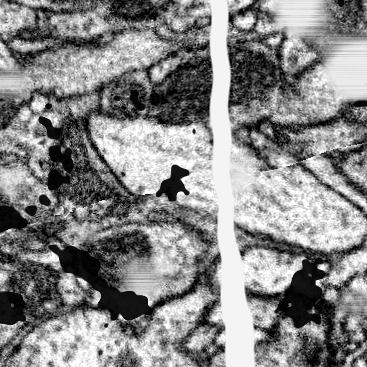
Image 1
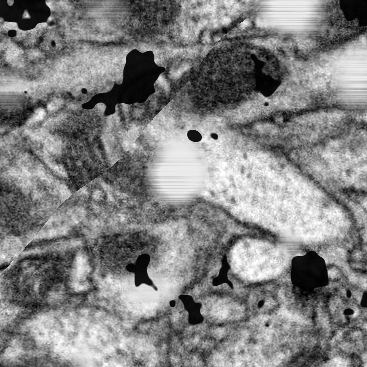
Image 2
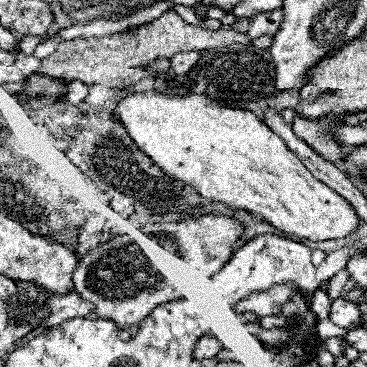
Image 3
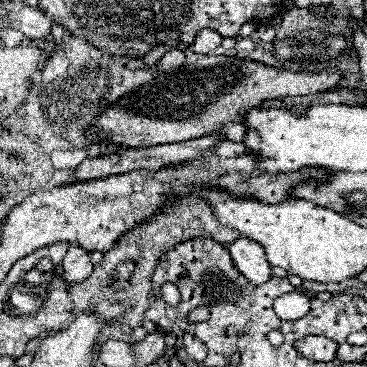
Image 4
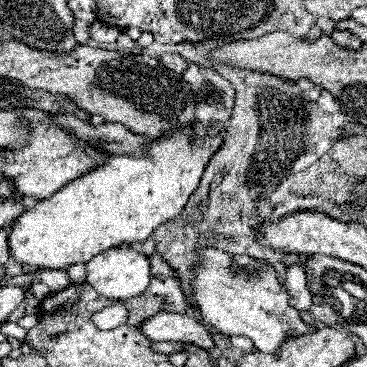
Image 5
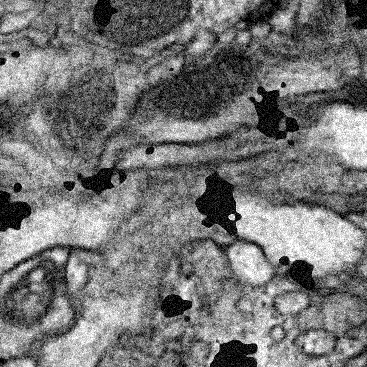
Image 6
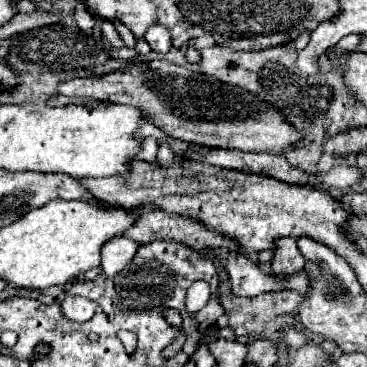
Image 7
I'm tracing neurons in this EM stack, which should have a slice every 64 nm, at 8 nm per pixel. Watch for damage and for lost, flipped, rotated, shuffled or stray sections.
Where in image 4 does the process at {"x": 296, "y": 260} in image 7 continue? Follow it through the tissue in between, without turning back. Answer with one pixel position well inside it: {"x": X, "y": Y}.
{"x": 77, "y": 268}

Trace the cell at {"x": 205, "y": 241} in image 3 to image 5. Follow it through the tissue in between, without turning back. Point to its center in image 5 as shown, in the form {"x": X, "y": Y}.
{"x": 238, "y": 296}

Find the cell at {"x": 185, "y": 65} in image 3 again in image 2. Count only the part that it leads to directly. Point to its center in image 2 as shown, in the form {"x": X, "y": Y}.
{"x": 177, "y": 70}

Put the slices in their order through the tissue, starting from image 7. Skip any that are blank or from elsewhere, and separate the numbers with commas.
7, 4, 6, 5, 2, 1, 3

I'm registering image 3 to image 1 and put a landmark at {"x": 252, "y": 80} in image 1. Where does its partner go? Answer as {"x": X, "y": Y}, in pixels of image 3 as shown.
{"x": 250, "y": 77}

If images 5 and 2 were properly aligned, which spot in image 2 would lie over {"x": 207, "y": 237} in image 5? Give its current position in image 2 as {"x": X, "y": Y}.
{"x": 159, "y": 214}

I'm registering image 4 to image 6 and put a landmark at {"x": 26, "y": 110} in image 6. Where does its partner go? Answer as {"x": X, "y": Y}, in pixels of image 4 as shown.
{"x": 24, "y": 108}

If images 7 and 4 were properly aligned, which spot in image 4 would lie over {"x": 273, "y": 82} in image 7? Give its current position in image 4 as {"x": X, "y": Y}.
{"x": 93, "y": 82}

